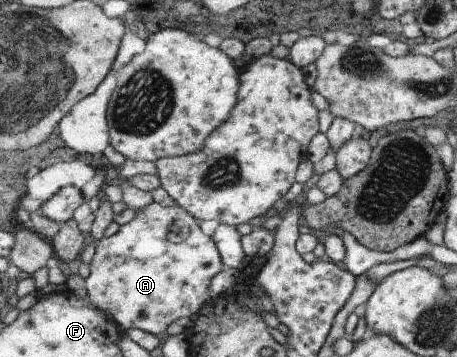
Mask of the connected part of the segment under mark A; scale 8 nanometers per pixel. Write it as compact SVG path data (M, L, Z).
M152 203L136 213L134 219L122 225L115 235L101 239L89 262L89 275L84 279L86 296L121 326L124 332L139 328L150 334L163 336L172 322L197 316L201 308L212 300L210 284L222 270L228 269L217 241L200 230L199 221L184 207Z

